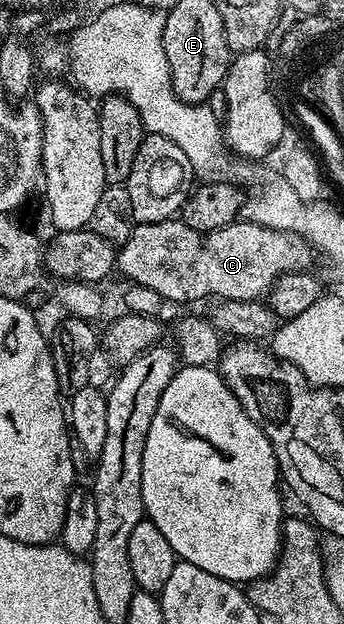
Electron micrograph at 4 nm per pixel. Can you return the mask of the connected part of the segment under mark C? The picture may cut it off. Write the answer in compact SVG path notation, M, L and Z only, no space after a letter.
M174 218L137 224L133 235L120 245L116 271L122 272L126 281L155 290L165 302L174 300L177 304L189 304L208 296L222 300L255 300L262 299L283 274L310 269L313 259L315 253L310 244L294 232L277 231L250 220L236 220L225 228L200 232L187 226L181 218Z

